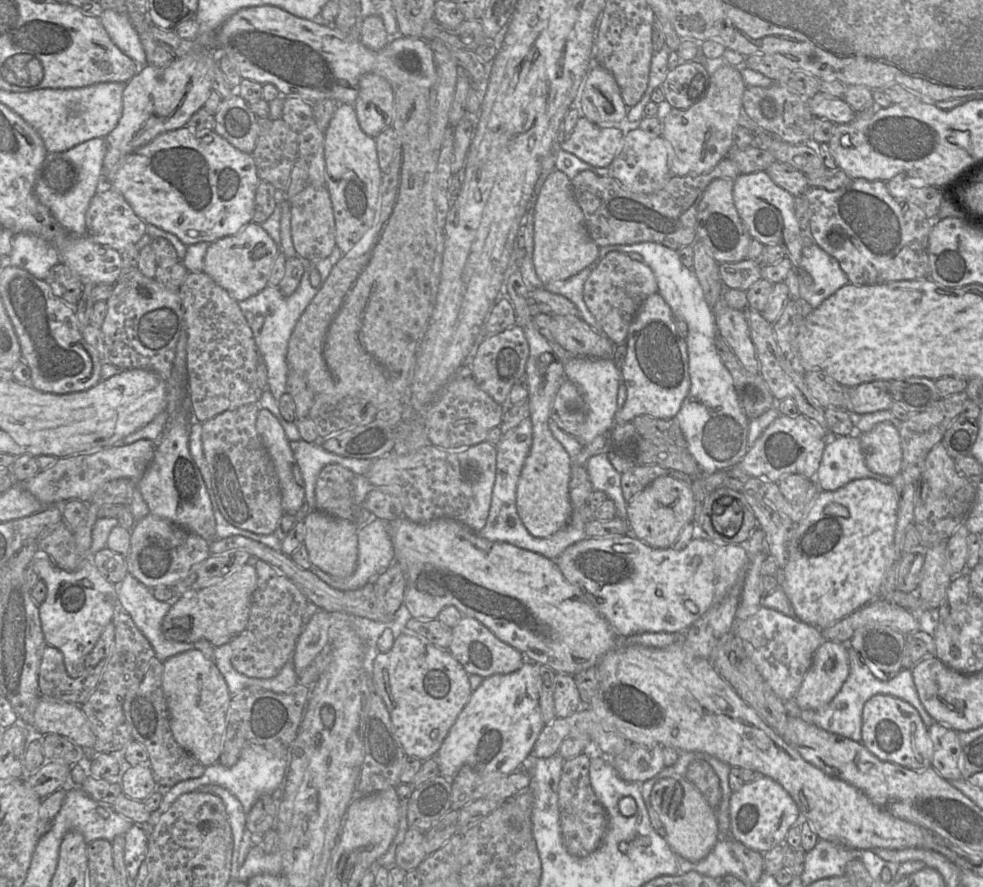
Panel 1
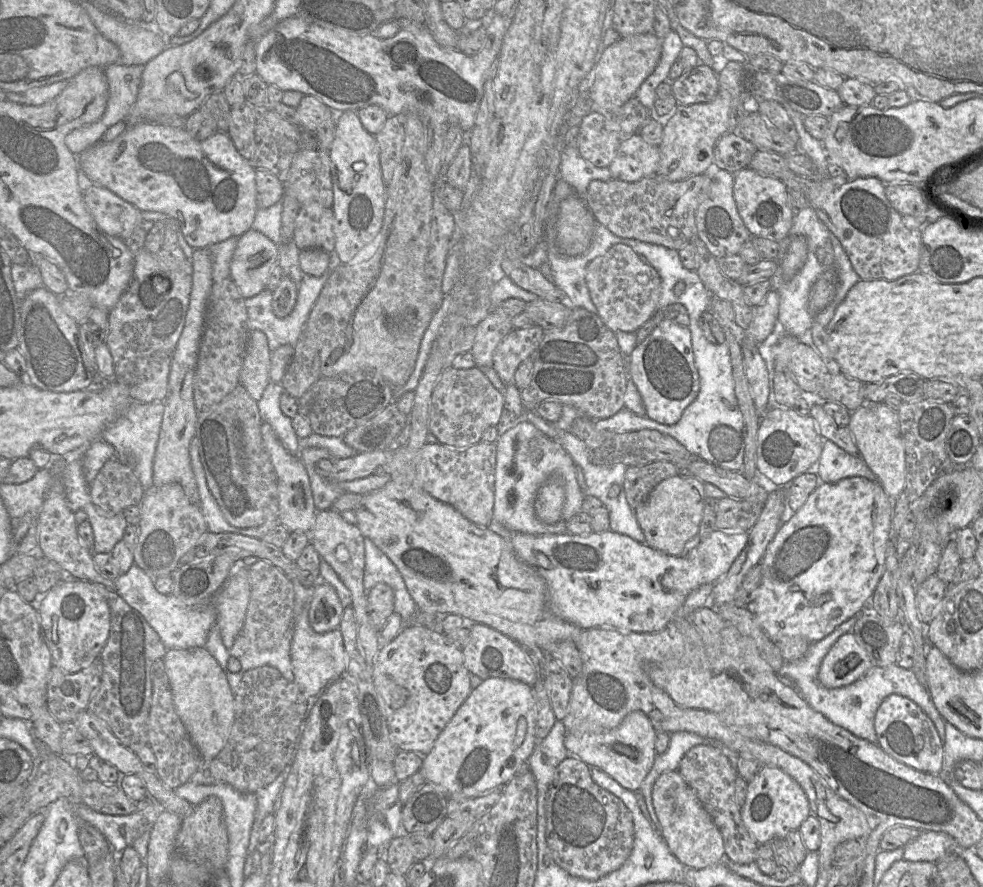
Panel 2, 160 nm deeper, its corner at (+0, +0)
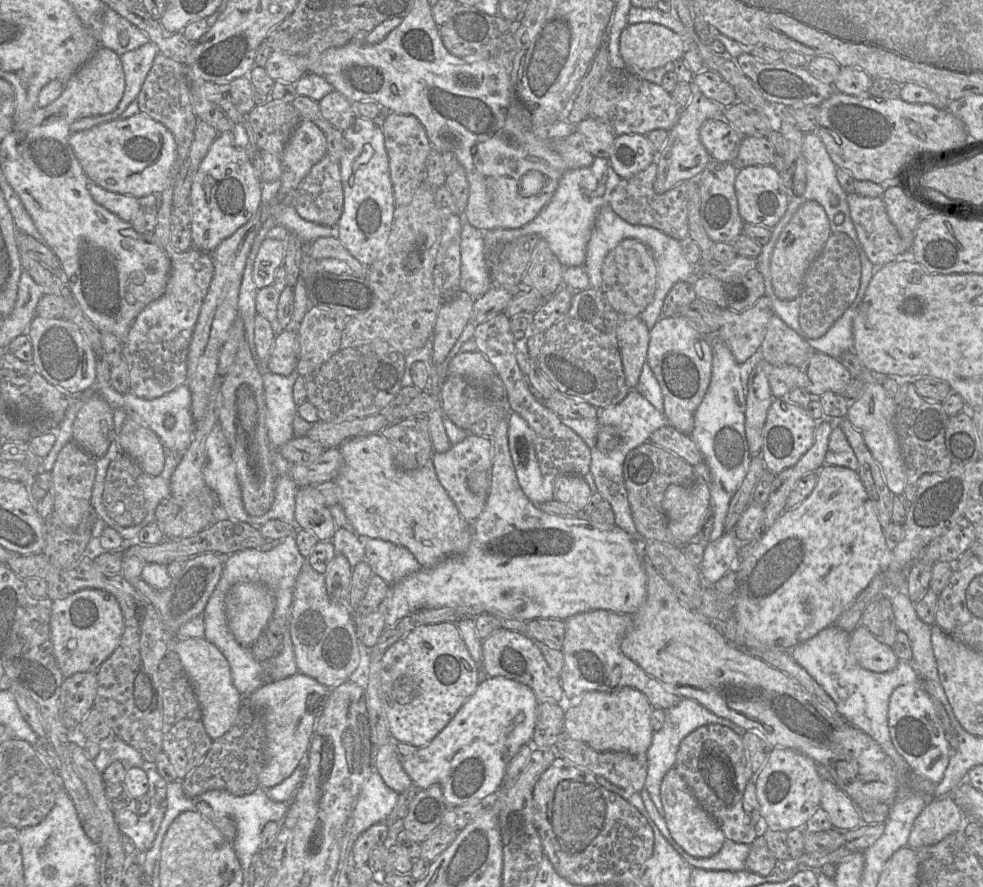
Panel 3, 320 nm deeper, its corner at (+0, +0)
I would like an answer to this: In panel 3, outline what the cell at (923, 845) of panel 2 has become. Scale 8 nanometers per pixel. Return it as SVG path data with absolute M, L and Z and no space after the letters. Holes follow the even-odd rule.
M951 796L929 800L912 826L907 846L918 850L963 830L966 816Z

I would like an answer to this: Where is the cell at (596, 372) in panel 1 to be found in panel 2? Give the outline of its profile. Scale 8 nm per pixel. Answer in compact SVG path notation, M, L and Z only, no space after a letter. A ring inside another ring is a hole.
M563 405L561 417L556 422L549 422L540 417L537 411L524 411L524 419L516 426L500 435L496 441L496 469L494 482L494 505L492 521L505 526L509 531L526 534L561 534L567 532L566 522L581 510L586 496L577 481L576 464L568 452L559 443L559 432L570 431L573 421L581 414L576 408ZM551 477L557 477L565 489L565 502L561 519L554 524L540 521L534 510L534 501L539 488Z

